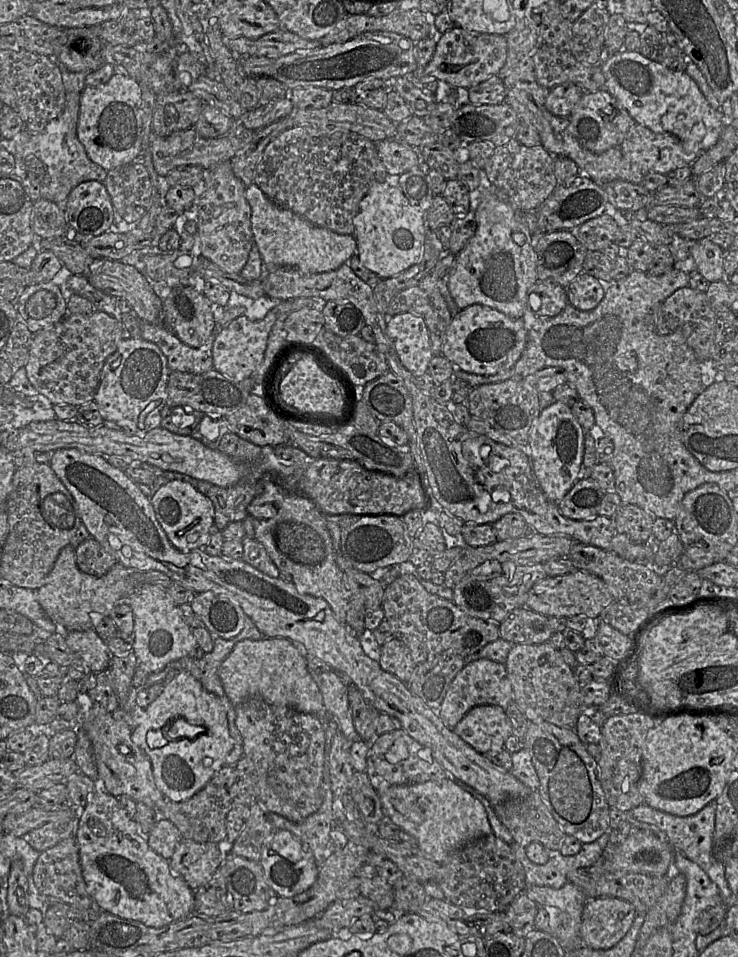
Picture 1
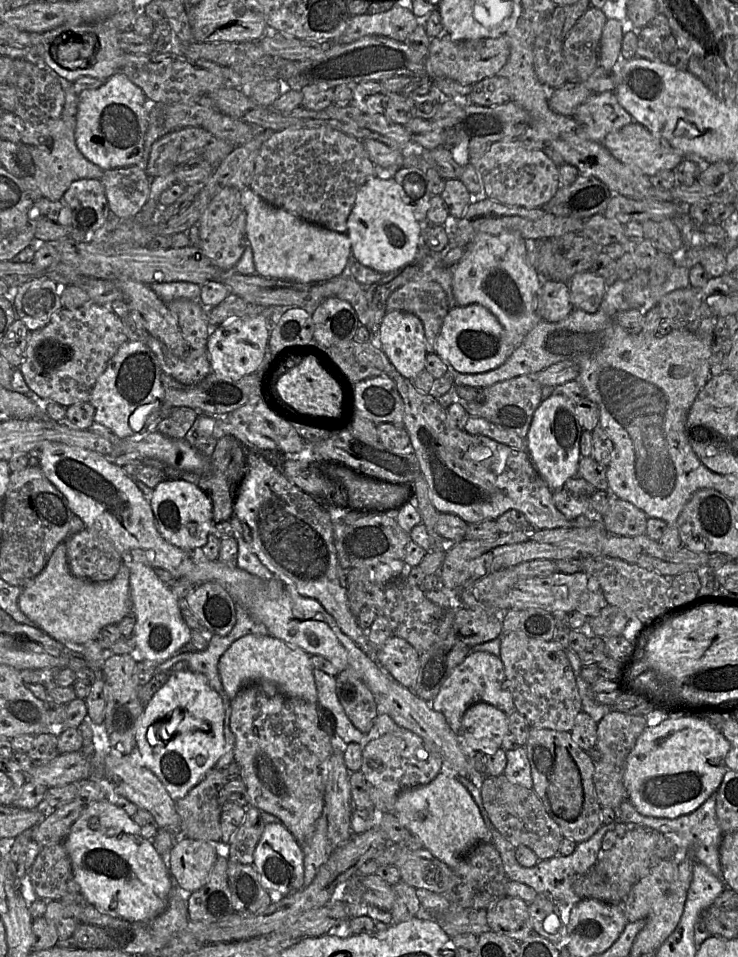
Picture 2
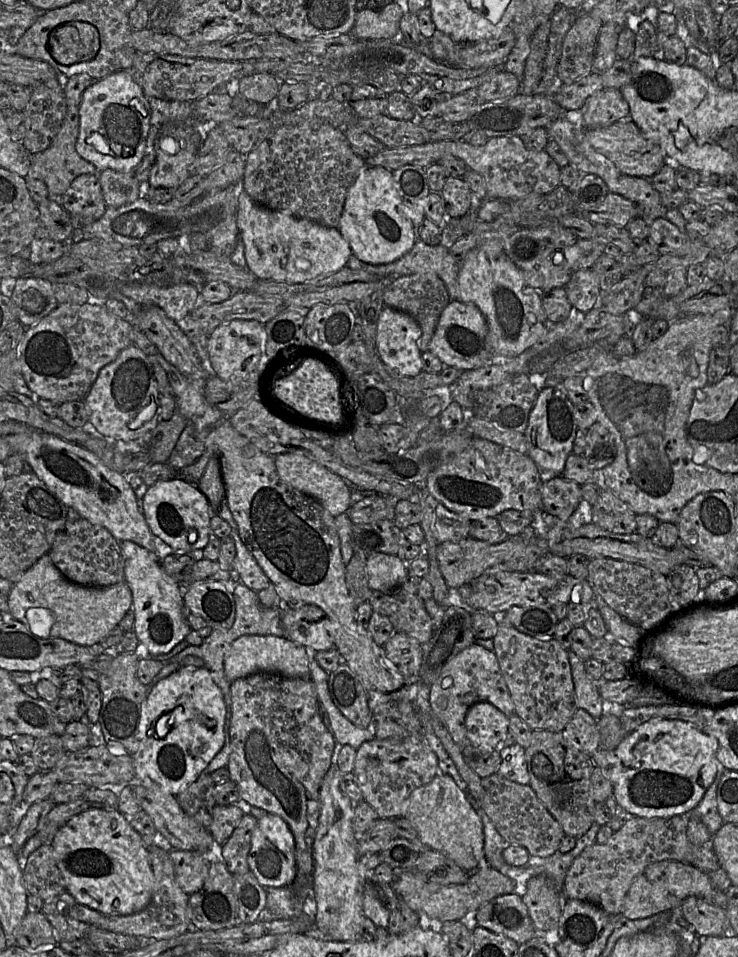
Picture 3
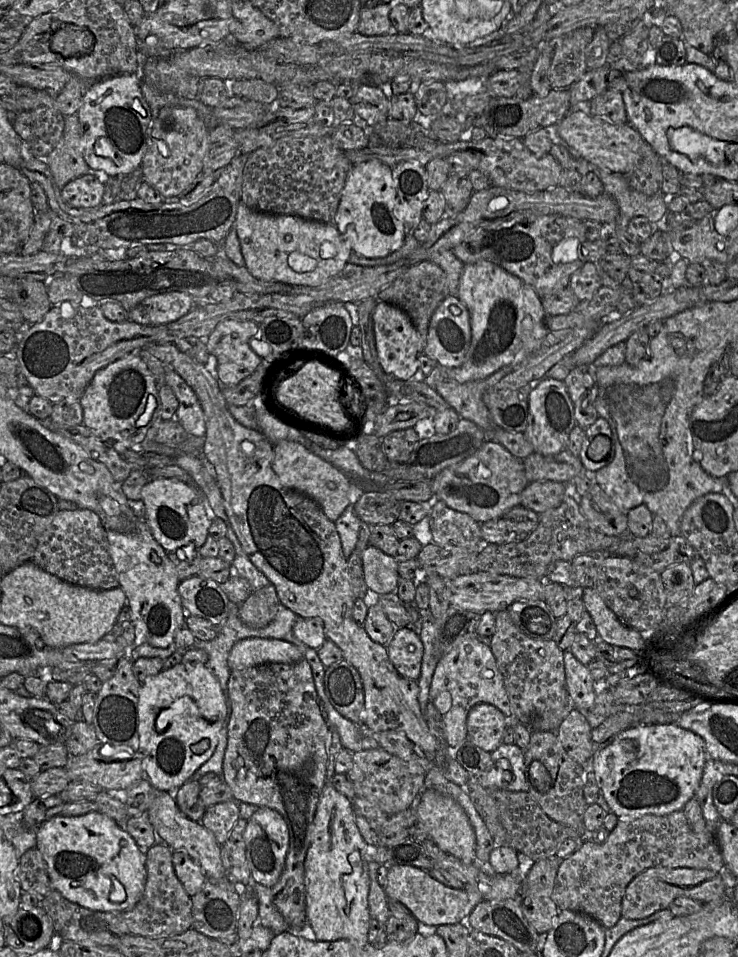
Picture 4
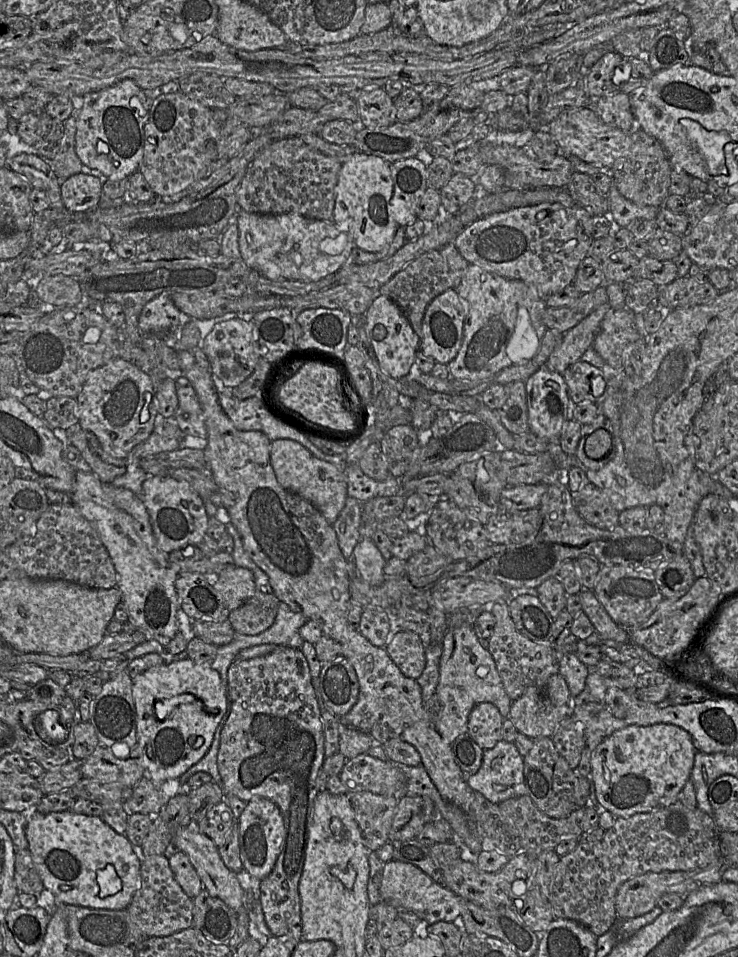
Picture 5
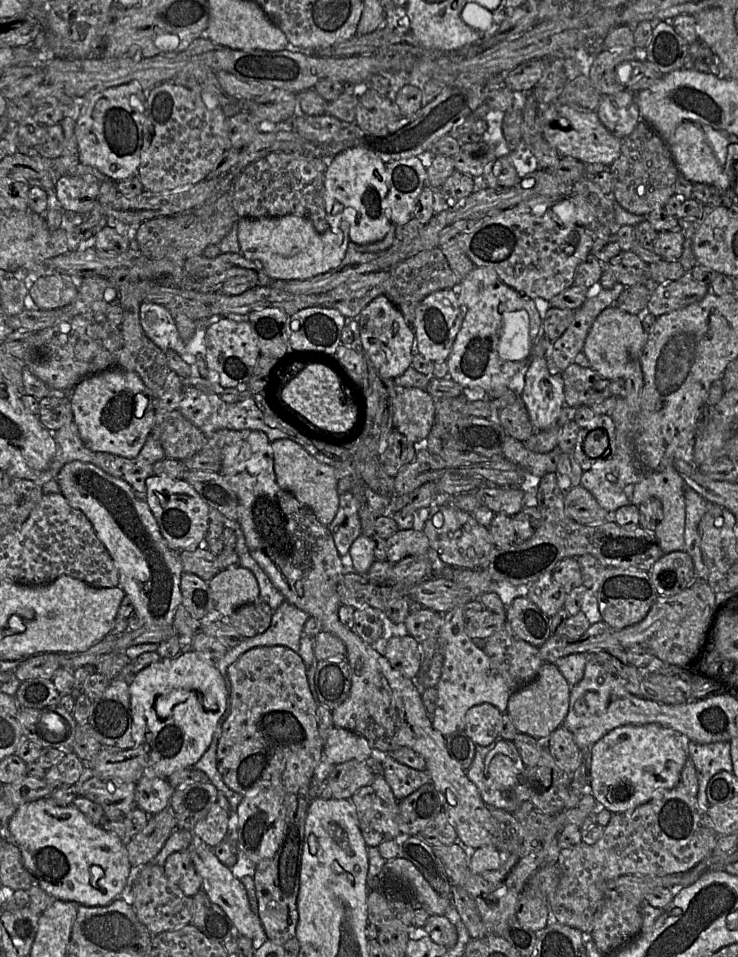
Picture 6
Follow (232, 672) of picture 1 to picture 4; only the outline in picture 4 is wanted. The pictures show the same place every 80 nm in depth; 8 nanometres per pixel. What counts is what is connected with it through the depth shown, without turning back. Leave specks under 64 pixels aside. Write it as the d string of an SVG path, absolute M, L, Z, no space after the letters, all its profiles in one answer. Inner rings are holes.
M245 638L232 647L228 656L230 670L265 663L295 663L303 659L303 647L273 638Z

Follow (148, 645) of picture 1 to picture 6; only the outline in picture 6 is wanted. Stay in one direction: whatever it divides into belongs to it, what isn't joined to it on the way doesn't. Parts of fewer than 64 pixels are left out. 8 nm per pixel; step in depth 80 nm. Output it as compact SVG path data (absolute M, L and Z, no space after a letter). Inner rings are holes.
M88 462L65 464L57 481L69 505L88 518L107 549L119 574L119 586L131 598L135 614L145 624L172 625L182 600L180 551L169 548L146 501L138 499L126 481Z

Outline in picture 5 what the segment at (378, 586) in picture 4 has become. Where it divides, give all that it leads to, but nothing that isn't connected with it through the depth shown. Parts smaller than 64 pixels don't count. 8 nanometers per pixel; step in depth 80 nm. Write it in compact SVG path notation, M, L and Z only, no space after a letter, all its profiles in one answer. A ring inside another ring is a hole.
M361 539L353 550L358 576L372 586L381 585L386 577L384 566L386 560L372 539Z

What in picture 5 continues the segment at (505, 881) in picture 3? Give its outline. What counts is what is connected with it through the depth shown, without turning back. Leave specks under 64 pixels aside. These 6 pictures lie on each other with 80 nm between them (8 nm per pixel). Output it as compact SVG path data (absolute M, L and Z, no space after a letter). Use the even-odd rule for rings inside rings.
M395 860L384 864L381 896L383 901L394 907L414 911L429 924L439 921L453 922L461 916L466 901L444 885L435 882L417 866Z

